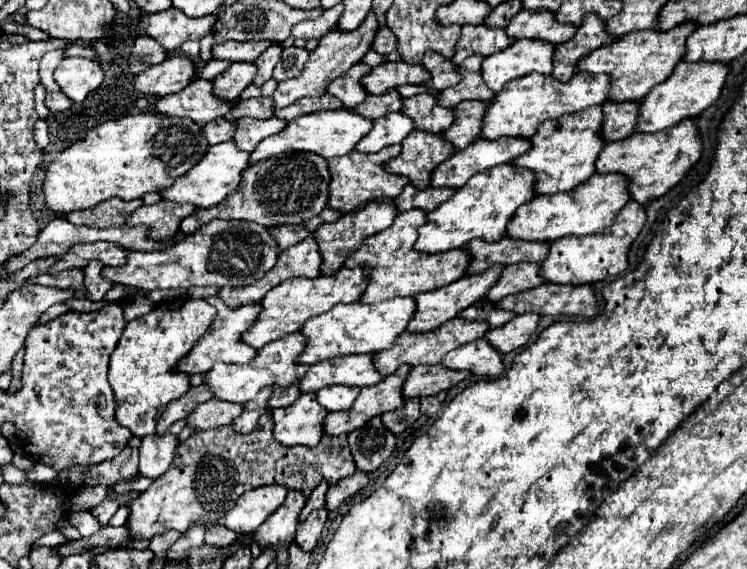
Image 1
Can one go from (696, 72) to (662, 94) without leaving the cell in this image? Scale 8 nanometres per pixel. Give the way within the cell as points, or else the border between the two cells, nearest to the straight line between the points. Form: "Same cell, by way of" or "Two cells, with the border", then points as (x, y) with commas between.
Same cell, by way of (675, 90)

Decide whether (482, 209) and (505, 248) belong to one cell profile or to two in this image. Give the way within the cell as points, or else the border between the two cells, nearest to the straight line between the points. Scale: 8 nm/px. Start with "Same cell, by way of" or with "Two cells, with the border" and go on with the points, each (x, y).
Two cells, with the border (465, 246), (472, 239), (480, 238), (489, 242), (498, 242), (507, 236)

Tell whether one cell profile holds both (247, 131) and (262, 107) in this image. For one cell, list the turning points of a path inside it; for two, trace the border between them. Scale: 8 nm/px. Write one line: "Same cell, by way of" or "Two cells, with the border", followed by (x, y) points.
Two cells, with the border (236, 121), (244, 117), (251, 117), (254, 119), (269, 119), (270, 117), (274, 116)

